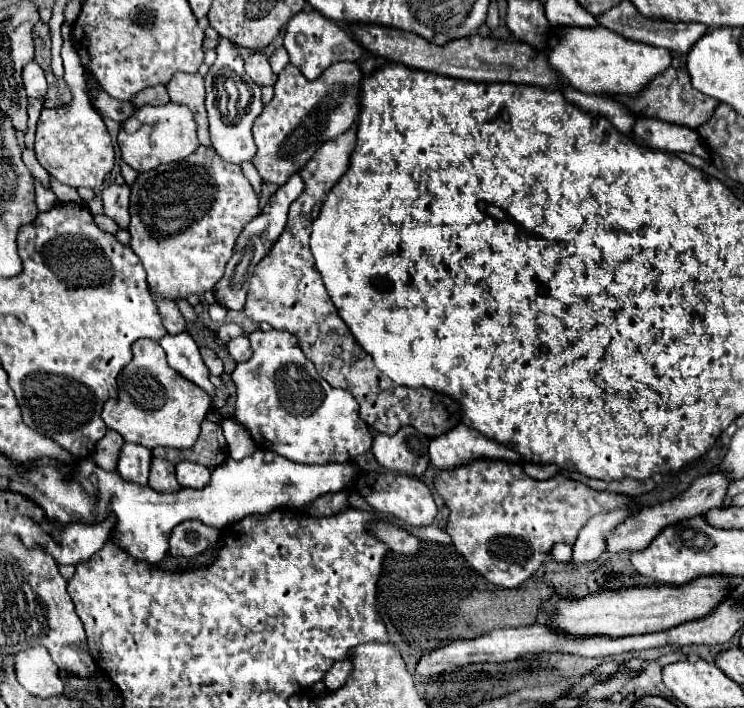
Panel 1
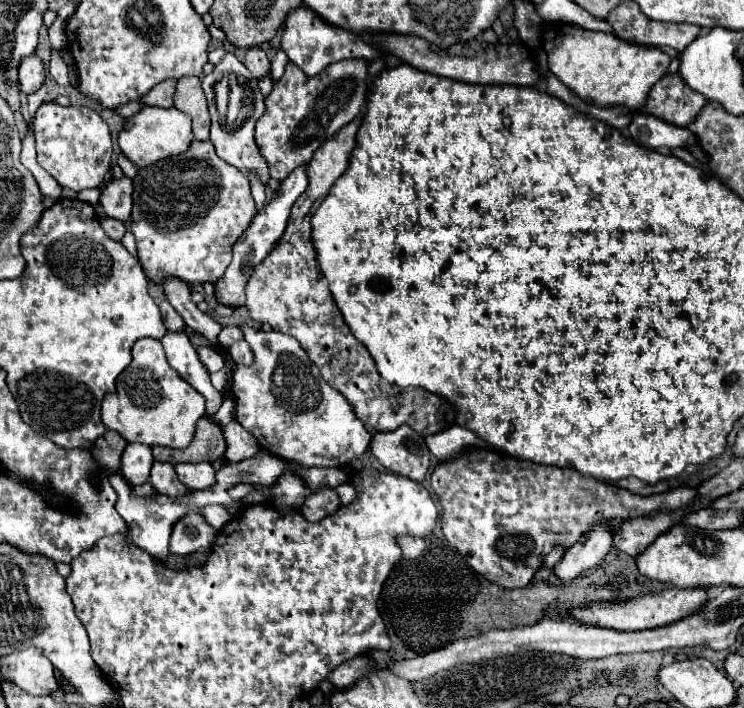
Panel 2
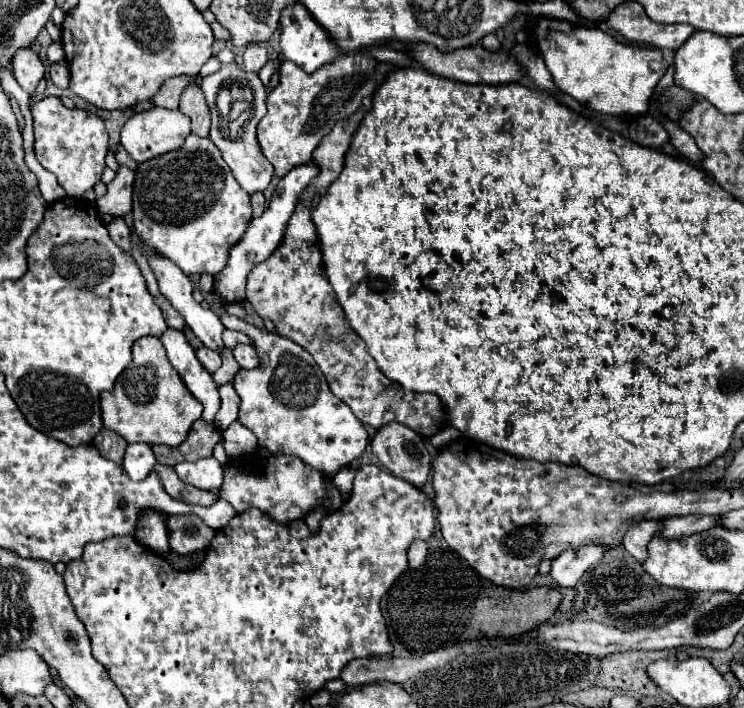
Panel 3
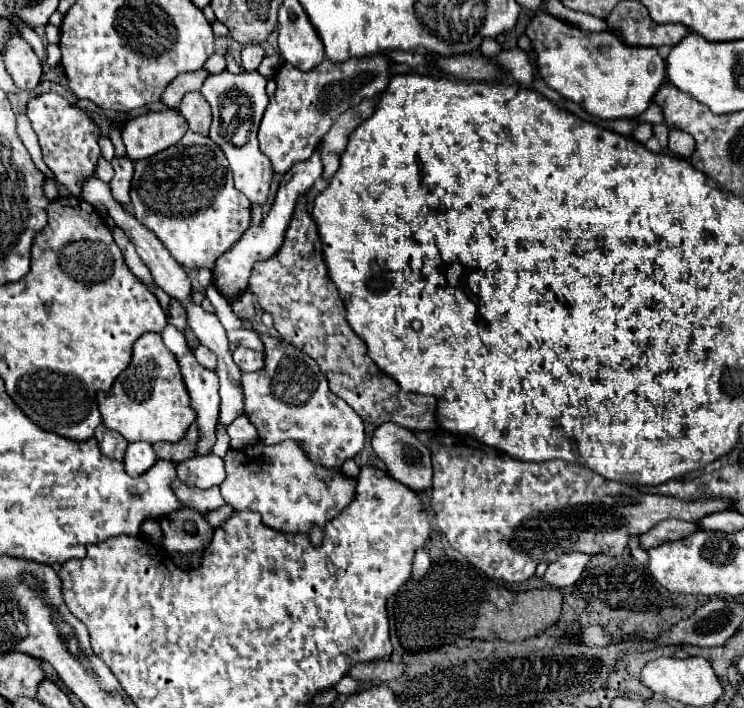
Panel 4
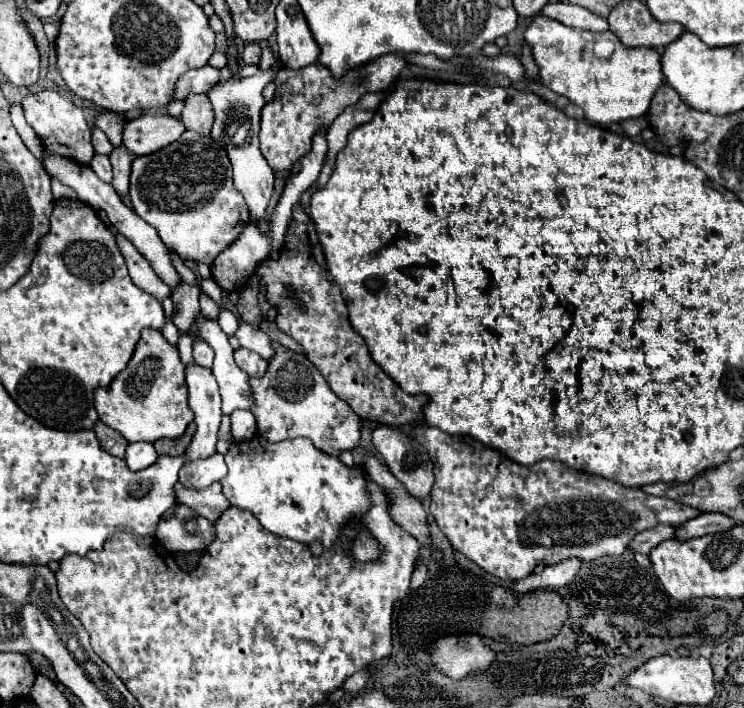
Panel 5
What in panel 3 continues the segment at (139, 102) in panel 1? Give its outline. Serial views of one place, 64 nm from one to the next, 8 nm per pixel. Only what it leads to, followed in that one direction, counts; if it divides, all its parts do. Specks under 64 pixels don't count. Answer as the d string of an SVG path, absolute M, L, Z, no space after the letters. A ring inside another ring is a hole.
M178 76L178 78L170 78L166 80L160 90L152 96L152 102L154 106L160 106L160 108L178 108L178 100L180 100L180 94L182 94L182 88L186 88L188 82L196 82L196 78L192 76Z

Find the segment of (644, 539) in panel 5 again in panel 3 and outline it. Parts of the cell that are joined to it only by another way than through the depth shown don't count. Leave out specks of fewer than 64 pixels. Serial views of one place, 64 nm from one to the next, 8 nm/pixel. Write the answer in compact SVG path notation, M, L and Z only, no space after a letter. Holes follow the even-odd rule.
M696 514L674 516L674 518L664 520L664 528L662 528L660 536L662 538L678 538L678 536L710 530L716 526L720 526L720 516L696 516Z

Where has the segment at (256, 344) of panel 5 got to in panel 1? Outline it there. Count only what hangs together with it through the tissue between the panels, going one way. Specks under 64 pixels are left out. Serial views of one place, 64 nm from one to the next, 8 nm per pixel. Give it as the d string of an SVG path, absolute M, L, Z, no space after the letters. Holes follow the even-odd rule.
M224 322L224 324L220 324L220 328L216 330L216 334L218 334L218 338L220 338L222 342L228 342L230 338L234 338L234 336L240 336L240 334L242 334L242 328L240 328L238 324Z

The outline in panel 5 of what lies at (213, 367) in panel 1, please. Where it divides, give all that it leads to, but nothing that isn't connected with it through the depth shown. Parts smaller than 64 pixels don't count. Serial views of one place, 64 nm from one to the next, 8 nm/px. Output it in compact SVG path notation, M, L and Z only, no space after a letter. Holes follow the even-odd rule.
M198 338L194 342L194 362L204 368L212 368L212 360L214 360L214 350L204 340Z

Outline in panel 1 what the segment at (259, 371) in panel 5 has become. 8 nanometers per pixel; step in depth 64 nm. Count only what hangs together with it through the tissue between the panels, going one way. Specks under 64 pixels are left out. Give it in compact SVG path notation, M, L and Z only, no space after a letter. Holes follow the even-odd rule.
M242 334L242 336L234 338L234 340L230 340L230 344L228 344L228 352L230 352L230 356L232 356L236 362L244 362L244 360L248 360L248 358L252 356L252 348L250 348L250 340L248 340L248 336Z

